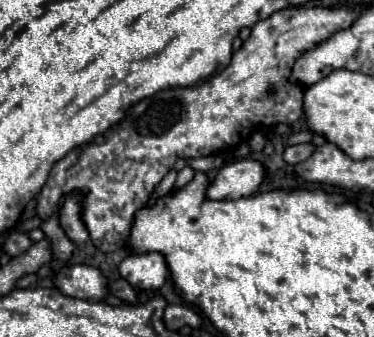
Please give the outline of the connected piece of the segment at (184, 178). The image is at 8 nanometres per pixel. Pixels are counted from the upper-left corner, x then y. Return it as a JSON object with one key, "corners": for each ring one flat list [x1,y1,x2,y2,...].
{"corners":[[187,165,187,167,183,167,181,171,179,171,179,175,177,175,177,181,175,181,175,185,173,185,173,191,177,191,177,189,183,189,191,179,193,179,193,175,195,175,195,171]]}

